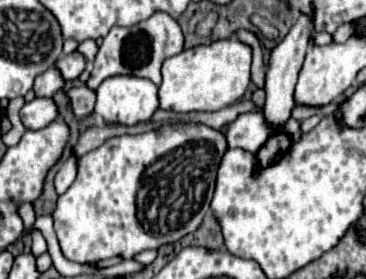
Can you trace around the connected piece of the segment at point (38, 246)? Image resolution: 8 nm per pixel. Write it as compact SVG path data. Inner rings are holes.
M33 231L33 233L31 233L31 237L33 237L33 247L31 247L31 253L33 253L35 257L43 255L43 253L47 251L47 243L45 243L43 235L41 235L39 231Z

